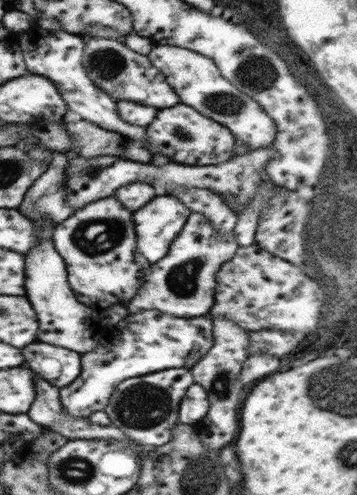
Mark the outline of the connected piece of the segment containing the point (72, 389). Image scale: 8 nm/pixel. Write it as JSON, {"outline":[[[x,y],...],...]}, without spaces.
{"outline":[[[142,311],[124,317],[110,329],[94,351],[81,357],[81,372],[66,387],[58,389],[61,411],[70,417],[89,417],[104,410],[114,388],[128,378],[172,367],[192,367],[212,347],[212,321],[208,317],[178,319],[172,315],[158,315],[158,311]]]}

